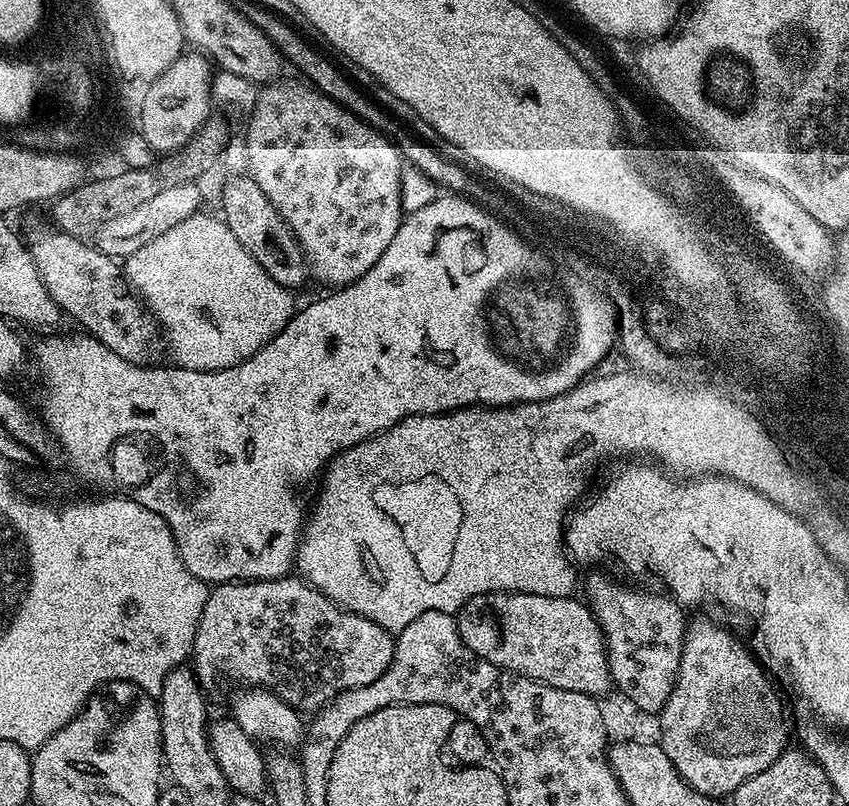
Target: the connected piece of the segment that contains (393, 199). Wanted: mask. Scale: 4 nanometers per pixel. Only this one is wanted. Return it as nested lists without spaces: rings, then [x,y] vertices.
[[[269,83],[259,89],[252,117],[248,120],[248,137],[244,140],[244,152],[248,155],[247,175],[274,202],[274,210],[296,235],[296,241],[308,261],[308,270],[328,286],[353,284],[382,254],[386,246],[398,234],[398,226],[404,221],[406,205],[402,196],[406,161],[395,143],[387,140],[383,131],[364,124],[350,110],[338,102],[323,96],[316,87],[307,83]]]

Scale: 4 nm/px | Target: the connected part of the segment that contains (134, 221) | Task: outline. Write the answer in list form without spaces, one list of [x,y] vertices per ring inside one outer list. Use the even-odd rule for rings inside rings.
[[[184,182],[180,186],[163,191],[162,194],[154,194],[154,198],[149,198],[147,202],[142,202],[141,205],[126,214],[110,218],[94,234],[96,247],[113,258],[132,256],[138,250],[142,250],[142,246],[146,246],[146,242],[154,242],[154,238],[158,238],[158,234],[166,234],[166,230],[178,226],[178,222],[186,222],[186,218],[201,211],[199,186],[200,184],[196,182]]]

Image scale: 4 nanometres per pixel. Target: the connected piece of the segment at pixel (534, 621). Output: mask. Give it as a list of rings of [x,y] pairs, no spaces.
[[[520,592],[520,598],[516,598],[518,604],[518,630],[504,630],[506,618],[510,620],[510,612],[506,612],[506,606],[510,606],[510,598],[496,598],[494,602],[494,626],[502,624],[502,630],[494,630],[494,634],[502,638],[494,638],[494,666],[504,668],[508,672],[518,672],[521,676],[537,680],[543,684],[554,686],[558,690],[570,690],[581,692],[587,696],[603,697],[602,694],[612,684],[612,674],[608,669],[608,648],[604,644],[604,631],[600,629],[595,614],[591,607],[583,599],[576,600],[572,596],[562,598],[550,598],[538,594],[526,594]]]

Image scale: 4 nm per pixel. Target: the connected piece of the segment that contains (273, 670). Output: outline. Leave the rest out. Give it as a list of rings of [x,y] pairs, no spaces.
[[[289,574],[279,576],[277,580],[238,580],[215,585],[208,593],[206,606],[202,606],[191,659],[196,660],[194,671],[201,685],[208,686],[215,672],[226,672],[241,676],[245,685],[276,693],[284,703],[301,713],[316,714],[339,692],[347,694],[378,679],[390,666],[395,652],[393,633],[357,612],[342,610],[313,584],[299,575]]]

